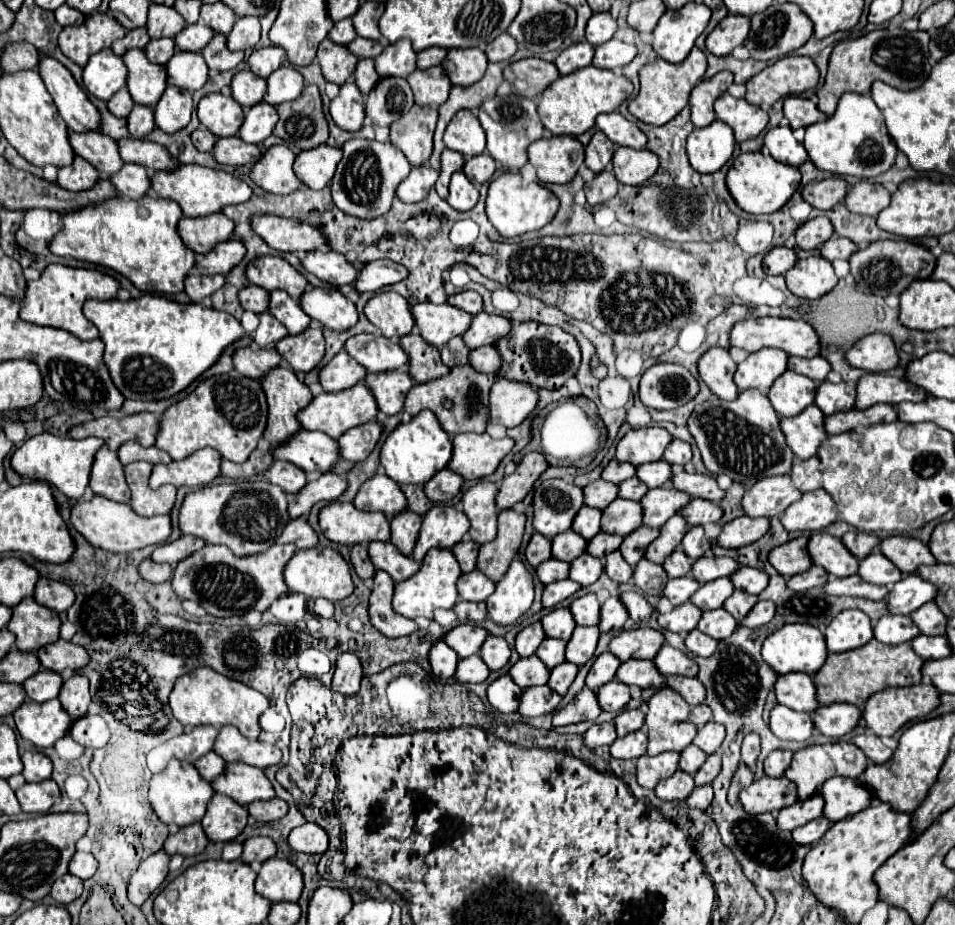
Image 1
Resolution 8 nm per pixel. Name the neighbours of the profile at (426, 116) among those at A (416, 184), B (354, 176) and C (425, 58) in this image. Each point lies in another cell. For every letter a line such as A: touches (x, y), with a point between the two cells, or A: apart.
A: touches (419, 164)
B: touches (402, 152)
C: apart

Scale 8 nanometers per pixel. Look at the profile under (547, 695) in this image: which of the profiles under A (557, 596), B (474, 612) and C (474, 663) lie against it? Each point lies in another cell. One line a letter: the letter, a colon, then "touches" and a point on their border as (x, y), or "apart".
A: apart
B: apart
C: apart

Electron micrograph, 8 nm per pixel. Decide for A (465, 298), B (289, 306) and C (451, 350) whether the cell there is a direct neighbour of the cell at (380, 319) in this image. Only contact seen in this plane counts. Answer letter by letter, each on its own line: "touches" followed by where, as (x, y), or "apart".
A: apart
B: apart
C: apart

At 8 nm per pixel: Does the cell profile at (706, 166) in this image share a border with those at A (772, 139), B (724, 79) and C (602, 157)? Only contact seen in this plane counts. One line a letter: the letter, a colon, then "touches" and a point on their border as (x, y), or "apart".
A: apart
B: touches (705, 126)
C: apart

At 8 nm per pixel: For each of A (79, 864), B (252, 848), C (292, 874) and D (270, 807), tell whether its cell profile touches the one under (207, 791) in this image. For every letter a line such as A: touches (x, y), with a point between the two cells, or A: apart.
A: apart
B: apart
C: apart
D: apart

